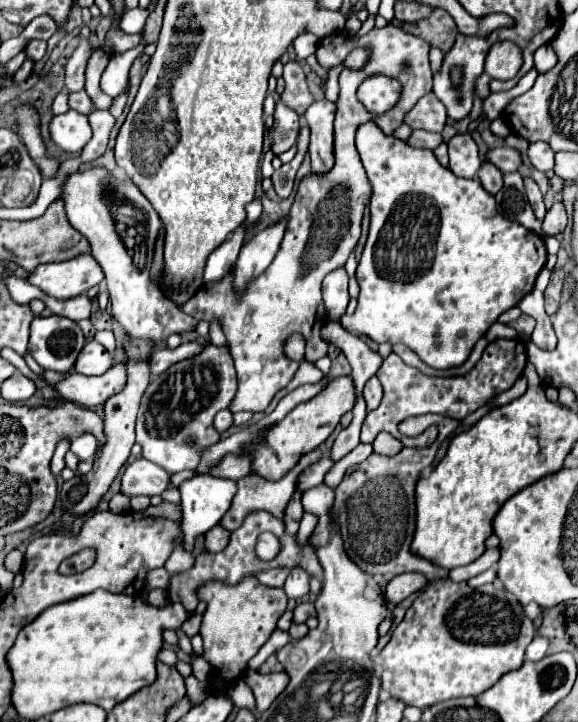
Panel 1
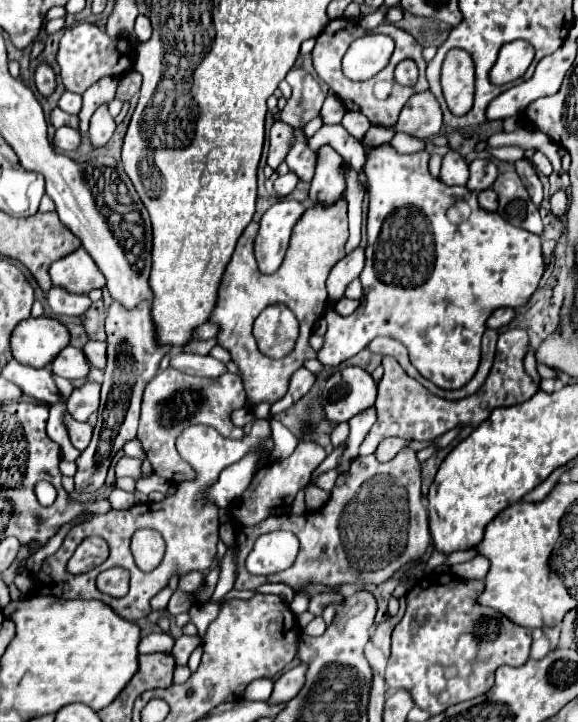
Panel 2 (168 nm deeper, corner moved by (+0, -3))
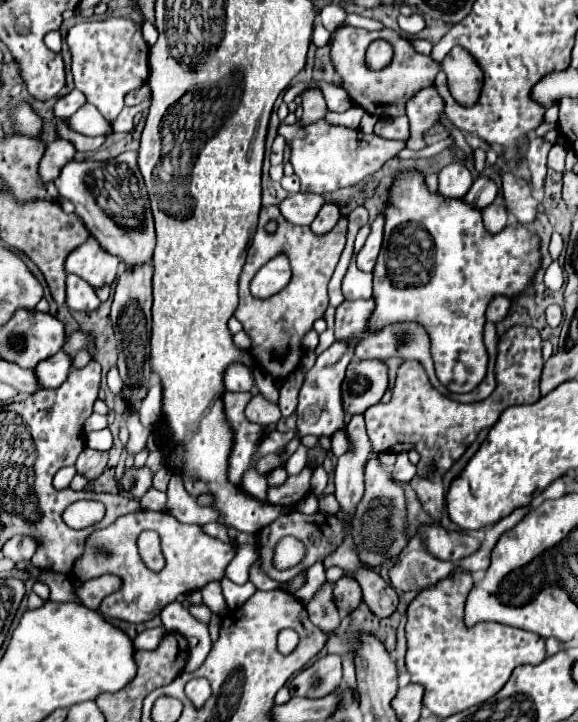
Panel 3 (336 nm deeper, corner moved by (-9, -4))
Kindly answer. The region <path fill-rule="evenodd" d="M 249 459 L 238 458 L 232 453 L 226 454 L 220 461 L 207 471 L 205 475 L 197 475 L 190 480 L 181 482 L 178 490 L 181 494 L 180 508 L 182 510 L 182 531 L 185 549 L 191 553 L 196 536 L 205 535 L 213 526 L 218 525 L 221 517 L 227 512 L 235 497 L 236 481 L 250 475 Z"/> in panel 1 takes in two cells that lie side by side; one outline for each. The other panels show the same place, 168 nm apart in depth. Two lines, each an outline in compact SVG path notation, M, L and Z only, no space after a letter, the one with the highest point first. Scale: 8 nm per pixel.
M232 453L226 454L220 461L207 471L206 474L222 479L233 479L234 481L250 475L251 462L249 459L238 458Z
M209 474L197 475L190 480L181 482L178 487L181 494L180 508L182 510L182 531L185 549L191 553L196 536L205 535L213 526L218 525L221 517L227 512L235 497L236 481L222 479Z

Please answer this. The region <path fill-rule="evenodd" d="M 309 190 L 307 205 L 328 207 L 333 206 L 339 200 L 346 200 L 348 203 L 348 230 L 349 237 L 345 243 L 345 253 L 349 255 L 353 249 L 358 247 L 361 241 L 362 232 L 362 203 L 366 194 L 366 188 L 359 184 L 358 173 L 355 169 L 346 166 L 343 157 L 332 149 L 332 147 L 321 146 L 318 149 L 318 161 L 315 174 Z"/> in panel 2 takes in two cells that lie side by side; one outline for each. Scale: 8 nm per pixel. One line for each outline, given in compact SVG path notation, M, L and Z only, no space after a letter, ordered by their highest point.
M332 147L318 149L318 161L307 205L328 207L346 197L346 162Z
M346 168L346 197L348 203L348 230L349 237L345 243L345 253L349 255L358 247L362 232L362 203L366 194L366 188L359 184L358 173L355 169Z

